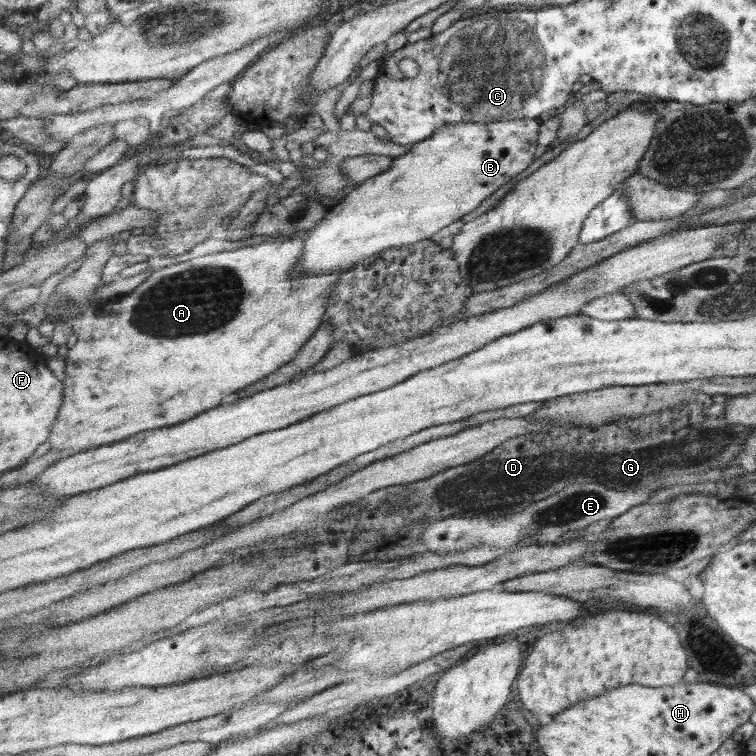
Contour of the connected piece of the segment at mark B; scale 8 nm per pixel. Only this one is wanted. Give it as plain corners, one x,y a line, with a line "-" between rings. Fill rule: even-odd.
518,119
502,122
493,122
490,124
484,123
460,123
457,125
443,126
436,130
433,136
426,138
415,144
407,154
399,156
393,160
391,168
387,172
382,172
373,178
363,181
356,189
353,189
345,198
334,203
326,217
315,228
306,233
307,241
303,247
303,255
295,272
303,274
303,276
327,276
327,274
337,274
337,272
347,272
351,270
356,264
361,263
363,260
370,258
370,256
378,255
393,247
401,247
407,244
413,244
421,240
430,239
435,232
439,232
441,228
449,226
451,222
461,221
462,218
475,209
481,206
483,201
495,194
499,188
507,184
514,176
521,174
523,170
527,170
531,166
531,162
535,160
537,154
537,140
539,140
539,125
541,121
537,119

